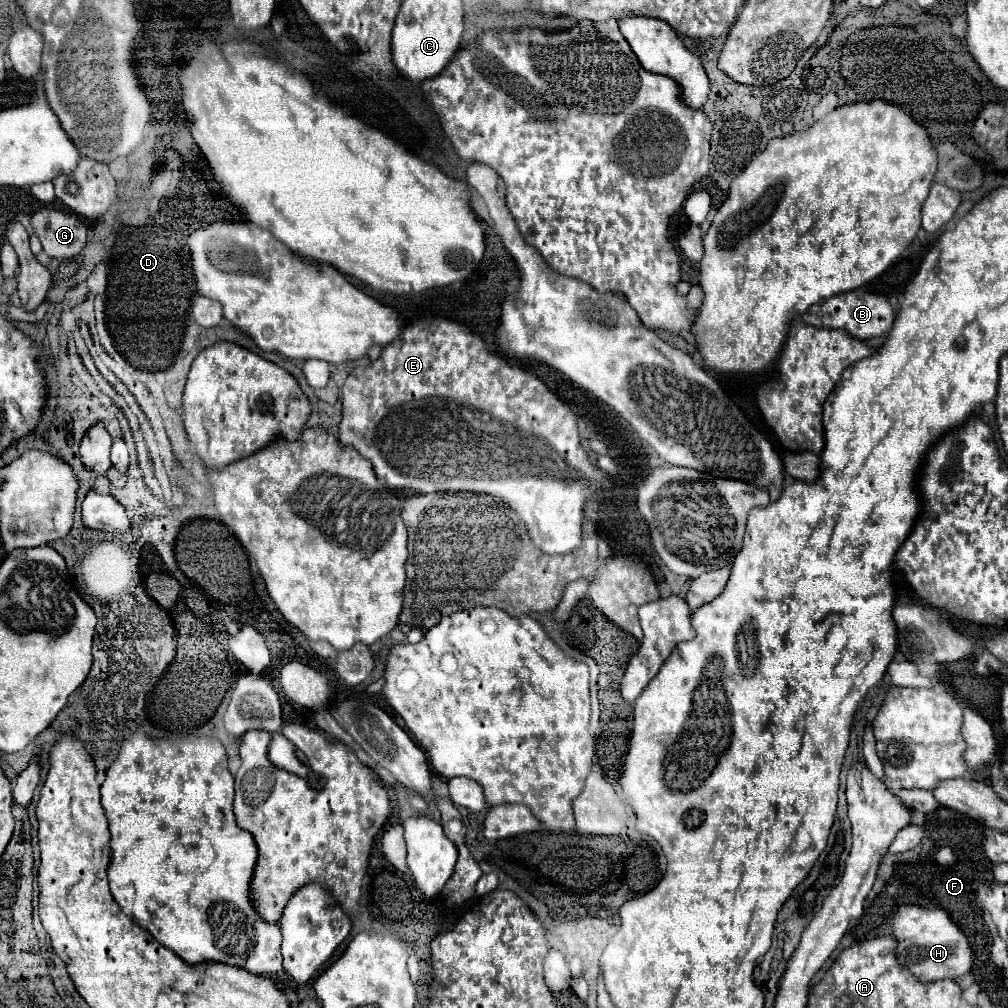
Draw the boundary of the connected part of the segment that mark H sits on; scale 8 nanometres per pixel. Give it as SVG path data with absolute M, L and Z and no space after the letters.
M939 905L931 908L901 906L893 918L893 934L899 940L899 964L909 968L919 980L959 978L967 974L973 964L973 950L969 946L967 936Z

